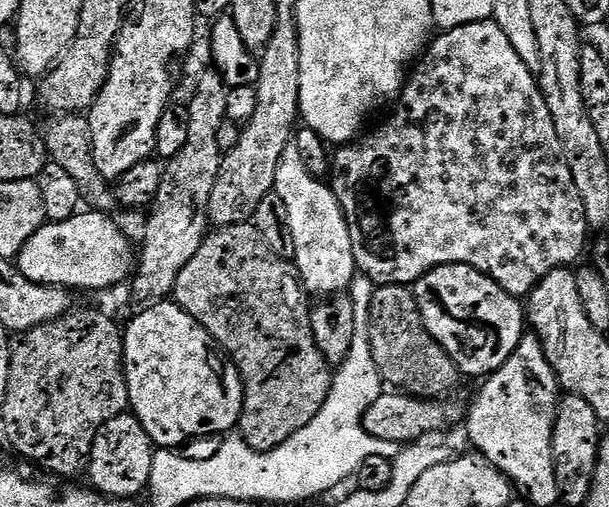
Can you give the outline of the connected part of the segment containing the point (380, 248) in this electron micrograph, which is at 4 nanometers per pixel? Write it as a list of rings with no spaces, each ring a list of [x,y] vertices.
[[[494,18],[452,27],[436,34],[414,64],[394,107],[395,112],[388,117],[387,123],[381,124],[376,131],[368,130],[354,141],[342,144],[336,150],[339,152],[334,152],[329,172],[329,186],[334,191],[349,225],[356,268],[368,279],[390,281],[395,285],[413,285],[434,267],[464,263],[497,281],[501,289],[505,289],[505,293],[526,297],[553,269],[571,267],[582,260],[579,258],[587,247],[587,235],[589,236],[585,205],[581,205],[581,196],[577,194],[573,173],[569,173],[569,161],[565,161],[561,141],[557,141],[557,129],[553,129],[549,105],[545,105],[545,97],[539,87],[536,72],[531,71],[525,61],[521,61],[517,49],[513,49],[509,37],[505,37],[505,32],[495,24]]]

